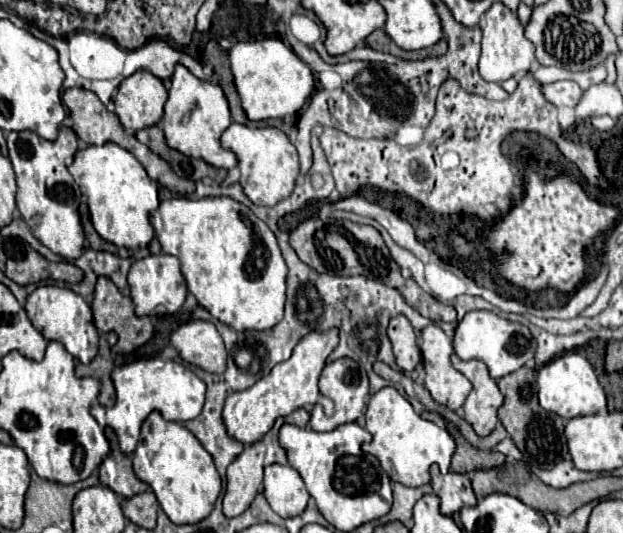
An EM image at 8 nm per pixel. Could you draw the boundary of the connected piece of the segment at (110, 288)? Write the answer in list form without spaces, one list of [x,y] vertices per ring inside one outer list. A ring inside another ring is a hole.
[[[104,276],[98,278],[96,282],[96,290],[94,290],[94,302],[92,302],[92,314],[94,314],[94,324],[96,324],[96,330],[102,334],[102,332],[116,332],[118,334],[118,342],[112,346],[112,352],[114,354],[126,354],[126,352],[132,352],[136,350],[138,346],[142,346],[144,342],[148,342],[152,338],[152,324],[150,324],[150,318],[138,318],[134,314],[134,304],[128,296],[122,296],[120,290]]]

